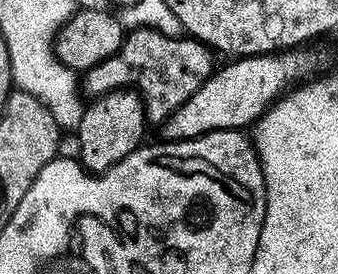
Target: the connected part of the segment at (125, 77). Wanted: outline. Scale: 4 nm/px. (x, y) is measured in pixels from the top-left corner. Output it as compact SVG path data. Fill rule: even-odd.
M133 28L112 56L82 73L81 88L94 98L130 86L142 101L144 117L159 126L211 77L211 56L212 49L186 34L167 36L155 28Z

